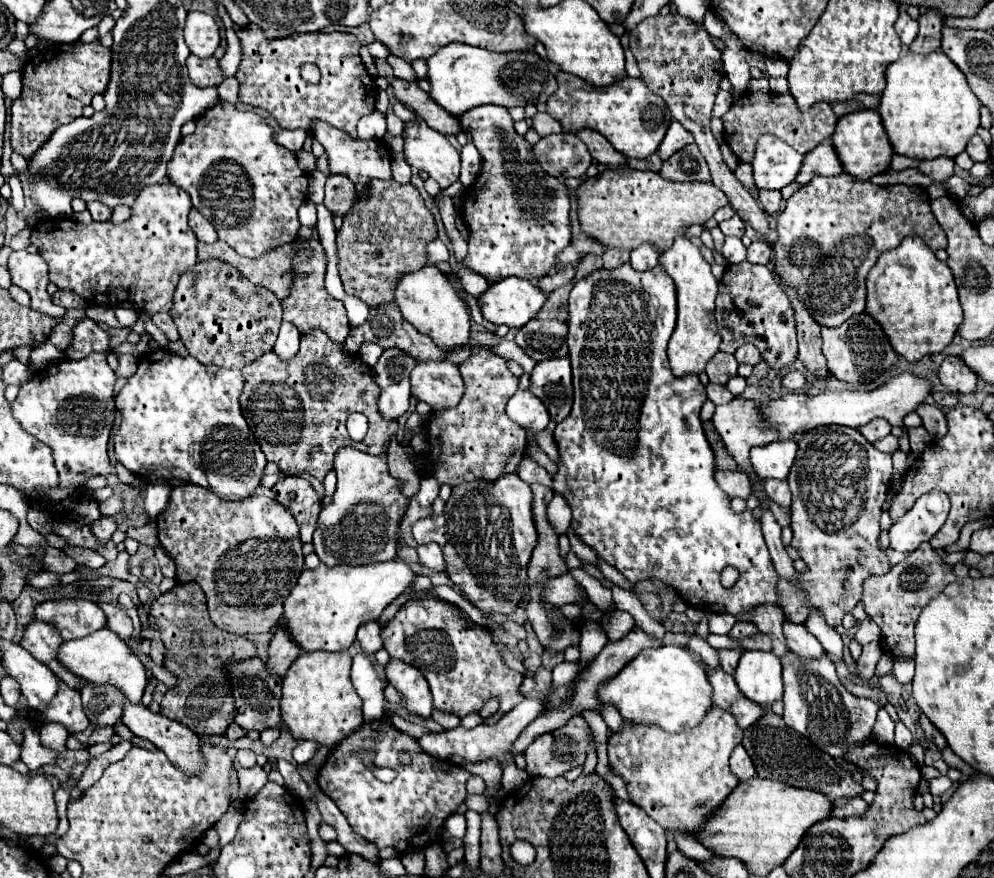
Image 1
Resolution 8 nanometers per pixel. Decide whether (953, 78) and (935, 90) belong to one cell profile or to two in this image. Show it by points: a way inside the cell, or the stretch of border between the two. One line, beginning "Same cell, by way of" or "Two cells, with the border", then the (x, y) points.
Same cell, by way of (942, 81)

